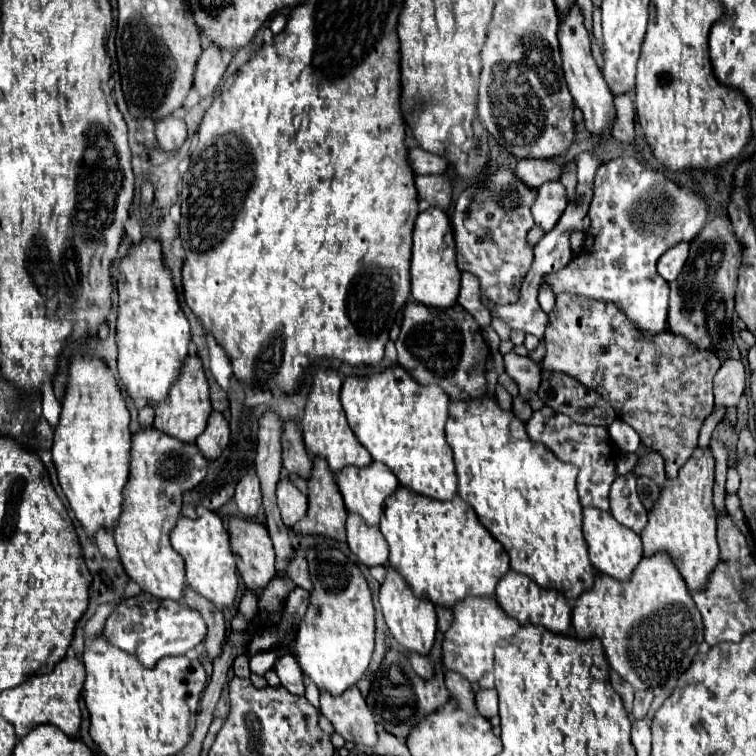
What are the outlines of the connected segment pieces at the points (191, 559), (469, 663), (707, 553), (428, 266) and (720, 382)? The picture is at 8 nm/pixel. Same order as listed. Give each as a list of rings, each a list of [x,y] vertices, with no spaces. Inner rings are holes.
[[[198,511],[198,519],[180,517],[170,533],[170,543],[176,553],[182,555],[186,567],[186,583],[196,589],[202,597],[212,601],[216,607],[226,607],[234,603],[238,591],[238,571],[236,557],[230,549],[228,531],[222,519],[212,511]]]
[[[462,599],[458,607],[454,607],[454,621],[450,629],[444,635],[444,645],[442,645],[442,663],[446,669],[462,673],[470,683],[478,681],[484,673],[492,671],[494,665],[494,649],[506,639],[512,639],[520,627],[516,619],[510,619],[494,603],[494,599]]]
[[[696,447],[690,459],[680,467],[676,479],[666,479],[658,501],[648,511],[648,523],[640,537],[644,543],[644,555],[656,551],[668,551],[680,569],[690,591],[704,589],[710,571],[718,565],[718,541],[716,541],[716,511],[712,503],[714,485],[714,457],[710,449]]]
[[[430,207],[422,211],[414,225],[414,247],[412,247],[412,295],[424,305],[440,309],[452,307],[460,293],[460,269],[456,267],[454,231],[448,215],[442,209]]]
[[[726,359],[718,373],[714,375],[714,397],[716,403],[722,403],[726,407],[734,407],[740,401],[740,395],[744,393],[744,365],[740,359]]]

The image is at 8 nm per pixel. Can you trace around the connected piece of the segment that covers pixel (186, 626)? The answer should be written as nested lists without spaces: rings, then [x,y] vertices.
[[[140,593],[136,597],[122,599],[122,603],[116,607],[116,611],[108,617],[104,635],[108,637],[108,641],[112,645],[132,653],[144,667],[154,667],[158,663],[158,659],[162,659],[162,657],[184,655],[188,649],[194,649],[198,643],[202,643],[202,639],[206,637],[206,623],[202,619],[202,615],[198,615],[198,611],[188,609],[184,603],[174,603],[172,599],[154,599],[154,595]]]

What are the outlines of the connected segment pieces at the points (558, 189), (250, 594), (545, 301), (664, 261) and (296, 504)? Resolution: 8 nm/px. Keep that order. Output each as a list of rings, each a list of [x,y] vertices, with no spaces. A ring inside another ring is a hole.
[[[560,181],[544,183],[538,189],[538,199],[532,207],[536,225],[540,225],[544,231],[550,231],[556,225],[556,221],[560,219],[560,215],[564,213],[566,205],[568,205],[566,189],[562,189]]]
[[[244,591],[238,609],[240,609],[240,613],[244,613],[252,621],[258,613],[258,595],[254,595],[254,591]]]
[[[540,287],[540,295],[538,295],[538,303],[540,303],[540,307],[548,313],[548,311],[552,311],[552,307],[554,307],[554,293],[550,291],[550,287]]]
[[[678,243],[678,245],[670,247],[670,249],[658,259],[658,273],[660,273],[668,283],[674,281],[674,279],[680,275],[686,259],[688,259],[688,243]]]
[[[280,479],[276,487],[276,497],[278,497],[278,509],[282,515],[282,521],[288,527],[294,527],[296,521],[300,521],[306,515],[308,509],[308,497],[298,491],[290,479]]]

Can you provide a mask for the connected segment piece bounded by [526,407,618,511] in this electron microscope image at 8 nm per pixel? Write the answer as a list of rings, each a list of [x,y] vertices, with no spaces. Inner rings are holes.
[[[542,407],[540,411],[534,411],[532,417],[526,423],[526,431],[532,441],[538,441],[546,445],[558,459],[572,463],[580,469],[578,473],[578,493],[580,503],[584,507],[596,507],[602,511],[608,511],[608,493],[610,485],[614,483],[616,475],[616,447],[610,441],[608,427],[596,427],[596,425],[582,425],[574,423],[566,415],[554,415],[556,411],[550,407]]]

